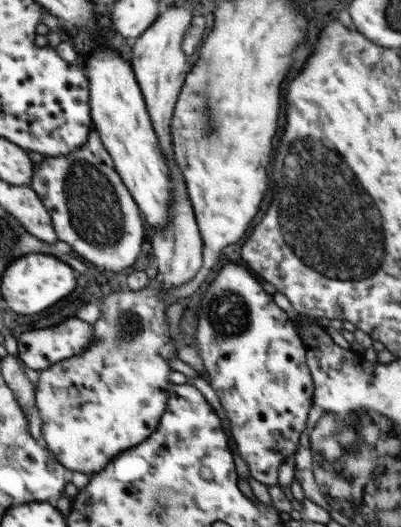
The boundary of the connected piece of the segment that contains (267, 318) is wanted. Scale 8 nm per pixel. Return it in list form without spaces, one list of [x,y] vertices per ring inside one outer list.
[[[228,262],[203,293],[198,307],[195,331],[198,355],[211,378],[210,385],[229,418],[230,431],[240,456],[248,465],[250,475],[267,486],[278,483],[281,464],[298,448],[307,427],[309,410],[316,390],[306,358],[306,346],[297,332],[297,324],[263,290],[262,282],[247,270],[247,266]]]

